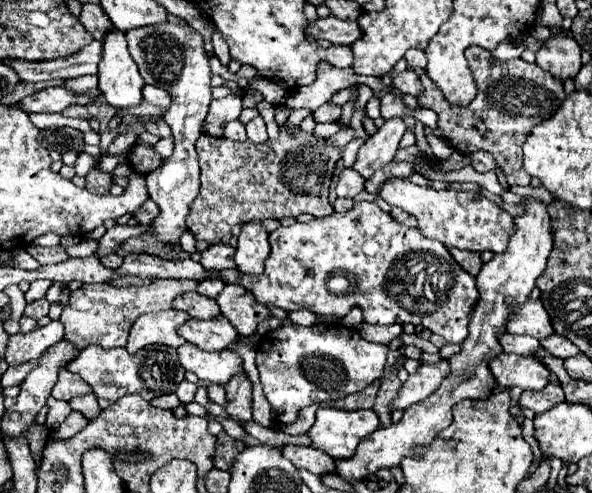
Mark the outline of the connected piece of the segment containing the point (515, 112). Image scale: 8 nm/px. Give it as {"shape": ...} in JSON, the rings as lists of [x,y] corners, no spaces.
{"shape":[[[479,46],[467,48],[465,56],[471,62],[471,72],[479,88],[477,98],[467,108],[453,108],[443,100],[435,82],[429,80],[427,74],[423,74],[419,76],[423,84],[423,92],[417,98],[417,104],[421,108],[429,108],[437,112],[439,116],[437,128],[441,130],[441,138],[445,138],[455,150],[467,156],[477,150],[491,152],[499,168],[505,172],[509,186],[515,186],[515,184],[527,186],[531,176],[523,168],[521,146],[527,134],[533,130],[533,126],[543,122],[543,116],[547,118],[553,116],[559,104],[565,100],[563,82],[551,76],[551,72],[543,72],[537,64],[529,64],[523,58],[501,62],[501,68],[499,68],[499,62],[491,62],[489,52]]]}

